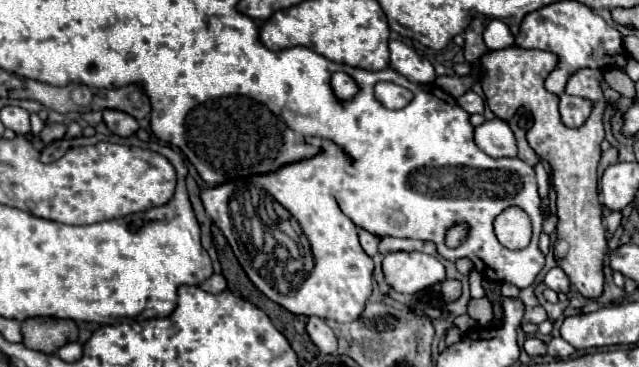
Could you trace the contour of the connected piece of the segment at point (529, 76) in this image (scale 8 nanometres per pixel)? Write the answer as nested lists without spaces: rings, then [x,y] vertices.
[[[517,46],[511,48],[503,48],[503,50],[495,50],[483,56],[481,60],[483,66],[483,78],[481,78],[481,86],[485,92],[485,100],[487,106],[493,110],[496,117],[508,121],[508,118],[514,114],[517,108],[527,108],[533,114],[533,126],[526,133],[529,146],[551,164],[553,170],[553,180],[555,180],[555,190],[557,190],[557,216],[559,216],[559,224],[557,224],[557,244],[553,246],[555,252],[555,260],[557,266],[569,276],[571,284],[581,292],[583,298],[599,298],[603,294],[603,264],[605,264],[605,254],[607,254],[607,238],[605,238],[605,228],[601,222],[601,204],[599,204],[599,194],[597,194],[597,164],[599,164],[599,156],[601,156],[601,140],[605,138],[605,128],[603,128],[603,110],[605,110],[605,98],[601,92],[601,72],[593,70],[593,68],[579,68],[575,74],[569,76],[567,86],[565,86],[565,94],[571,96],[579,96],[579,98],[587,98],[593,102],[593,110],[589,114],[589,118],[585,120],[583,126],[579,128],[567,128],[561,122],[559,116],[559,96],[551,94],[545,90],[543,76],[549,76],[549,72],[553,70],[553,52],[543,52],[543,50],[521,50]]]

